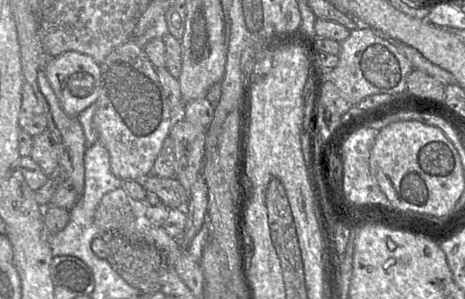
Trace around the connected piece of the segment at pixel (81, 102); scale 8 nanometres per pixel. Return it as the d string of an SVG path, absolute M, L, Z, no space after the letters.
M66 51L49 58L45 73L62 109L72 117L95 103L101 91L101 67L91 56L76 51Z

